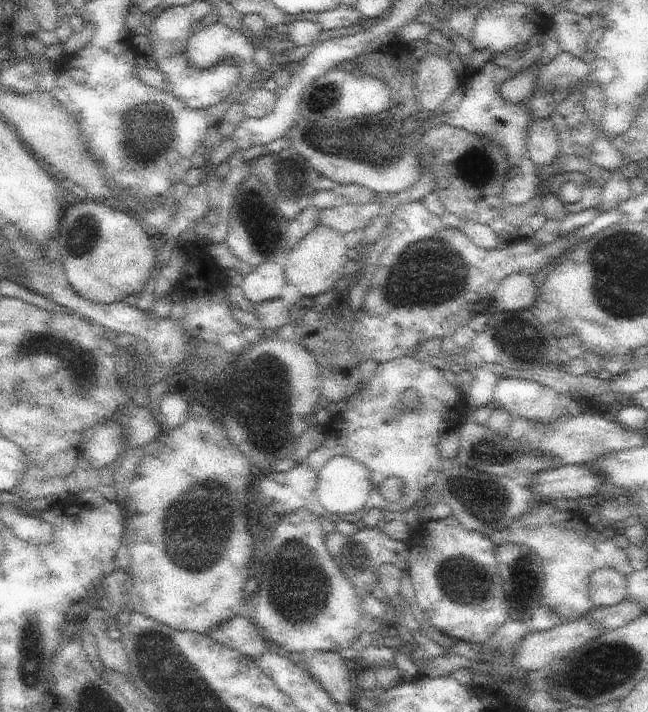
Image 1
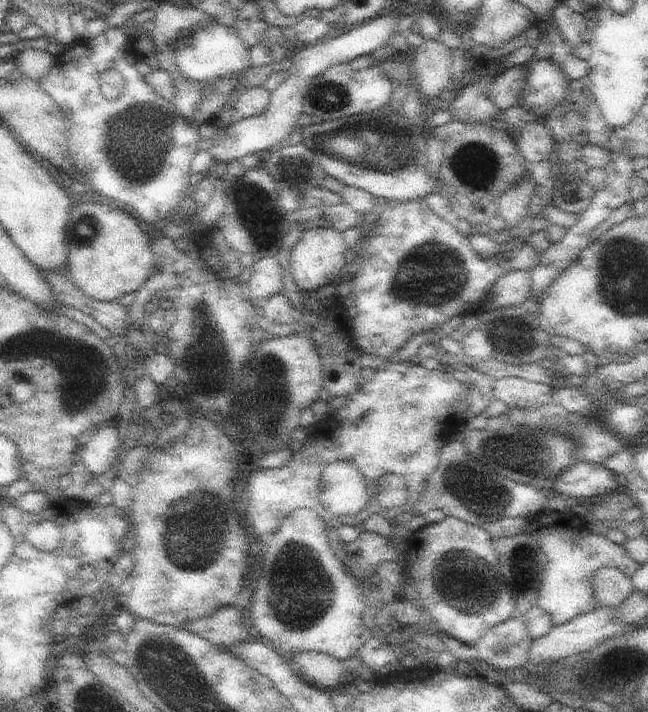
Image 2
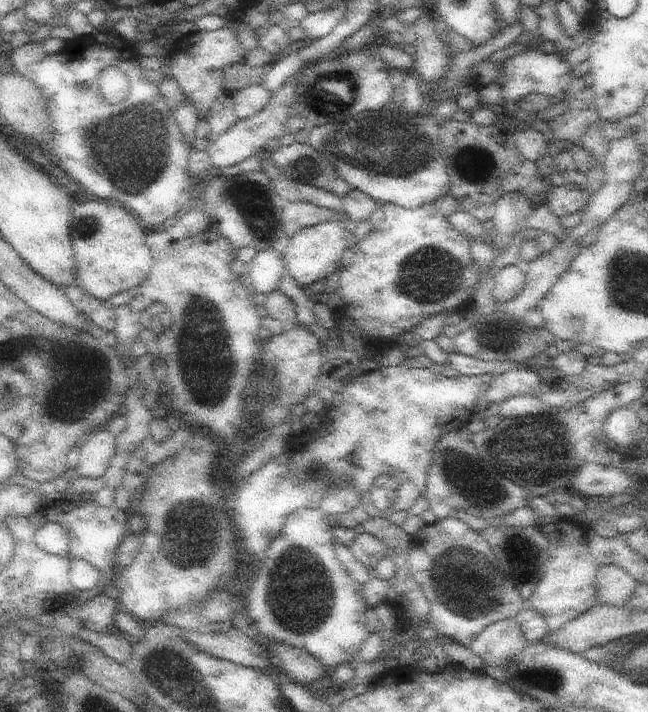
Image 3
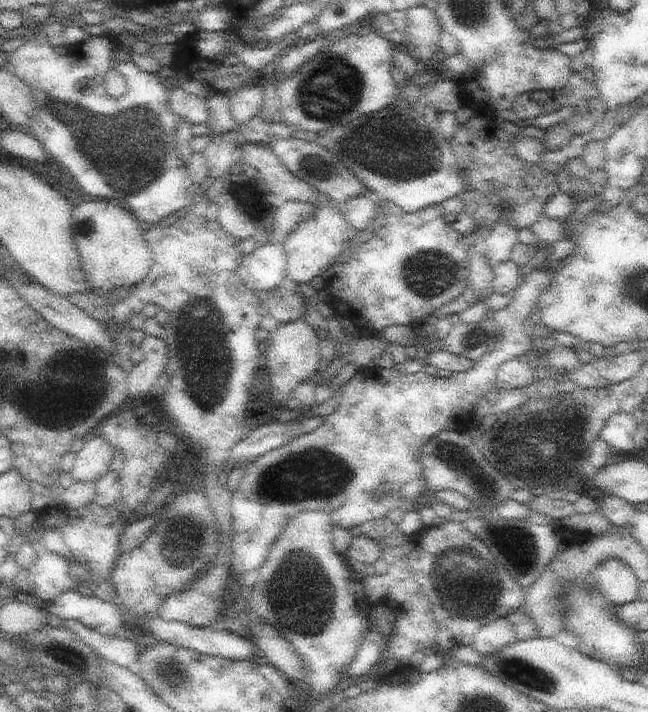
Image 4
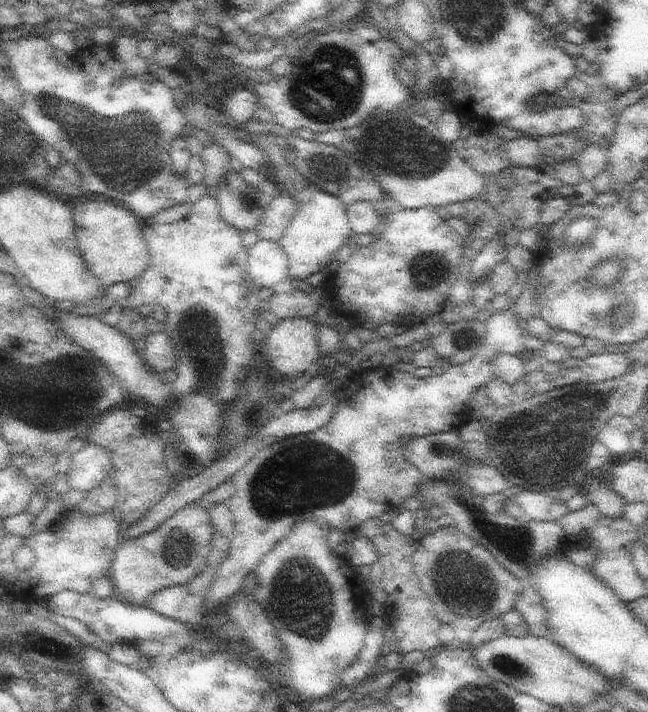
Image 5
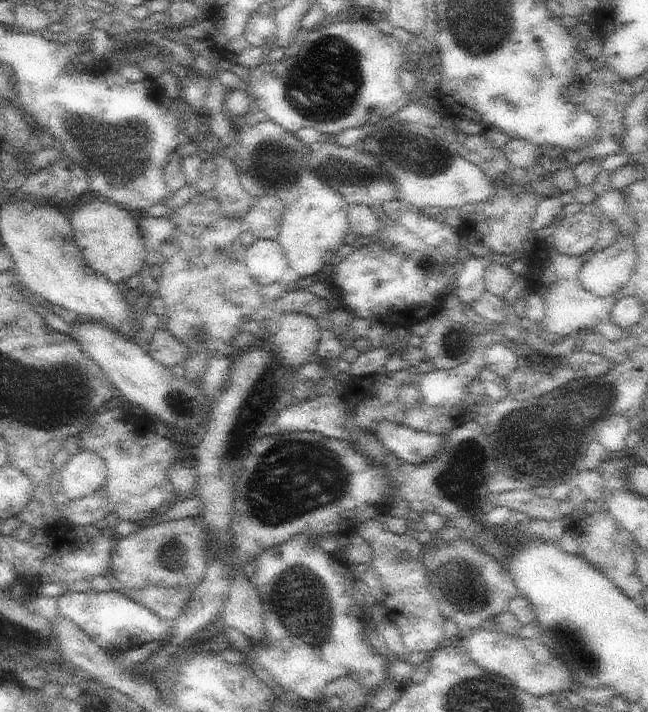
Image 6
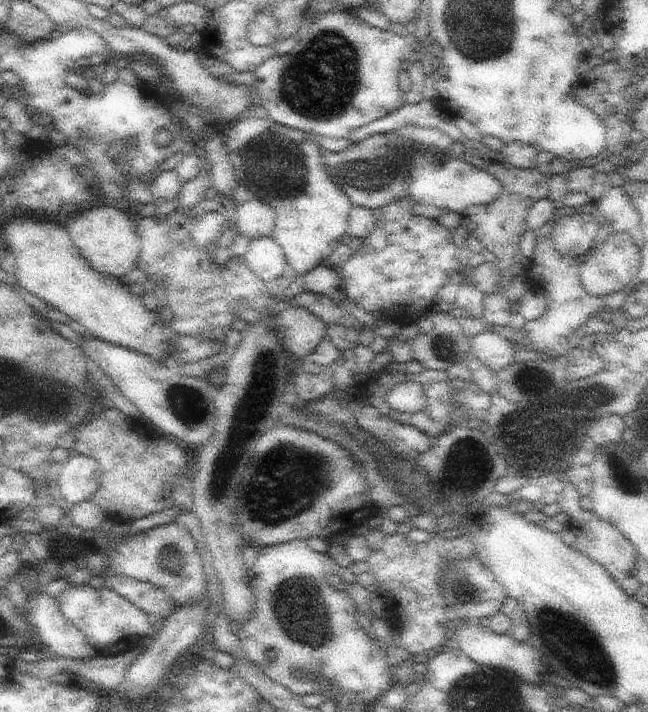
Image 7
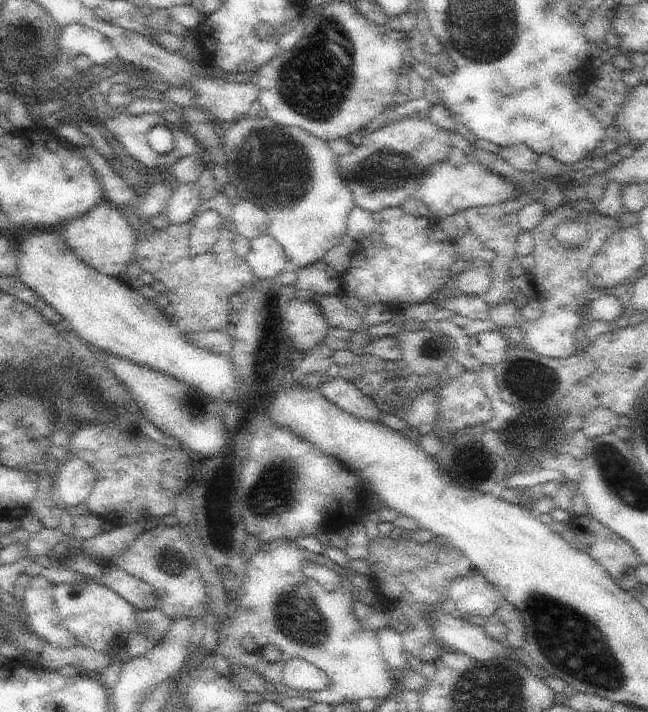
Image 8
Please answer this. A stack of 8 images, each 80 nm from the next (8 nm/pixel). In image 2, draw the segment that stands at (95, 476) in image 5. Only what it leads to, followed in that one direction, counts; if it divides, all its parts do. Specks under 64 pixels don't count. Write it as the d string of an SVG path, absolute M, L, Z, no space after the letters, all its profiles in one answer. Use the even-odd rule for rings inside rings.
M115 422L98 426L94 436L82 450L82 467L87 475L103 475L119 455L121 439Z

